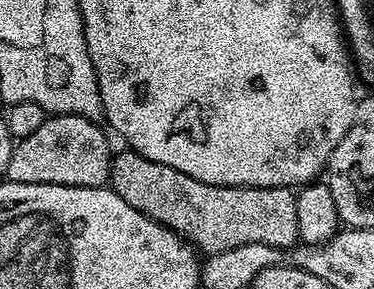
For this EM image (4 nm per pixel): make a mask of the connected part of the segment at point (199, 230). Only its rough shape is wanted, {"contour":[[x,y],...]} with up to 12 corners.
{"contour":[[122,148],[109,189],[209,256],[298,242],[291,187],[213,186]]}

